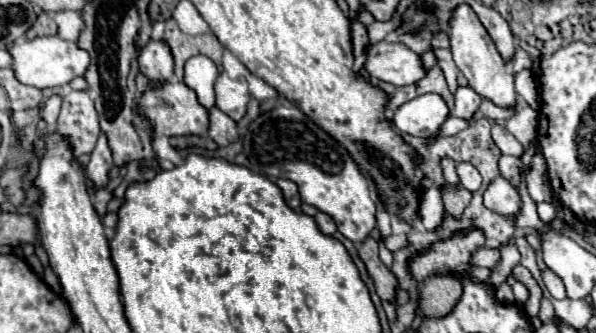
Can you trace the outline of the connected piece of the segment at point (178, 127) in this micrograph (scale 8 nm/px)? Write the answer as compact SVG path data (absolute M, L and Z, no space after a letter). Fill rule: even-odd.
M162 83L158 89L146 89L140 97L140 111L148 115L154 125L154 135L208 135L208 109L198 103L196 93L184 83Z

